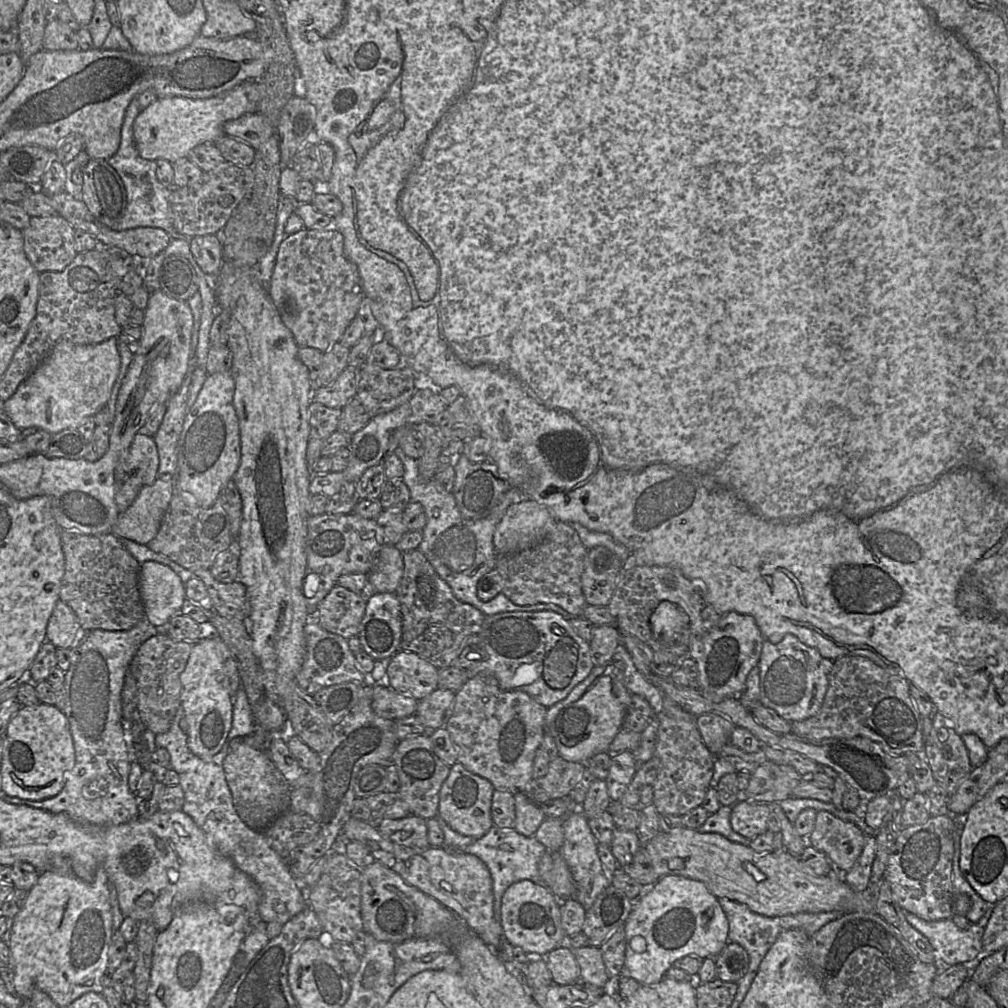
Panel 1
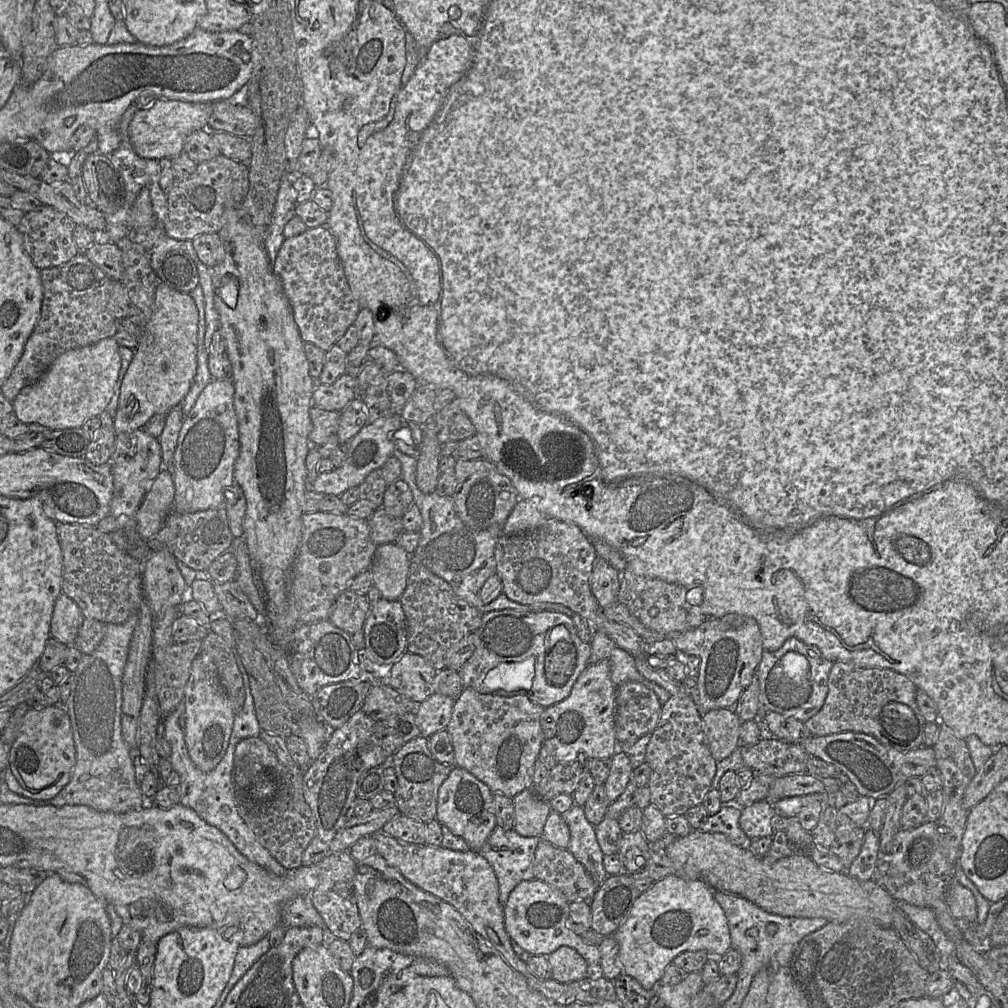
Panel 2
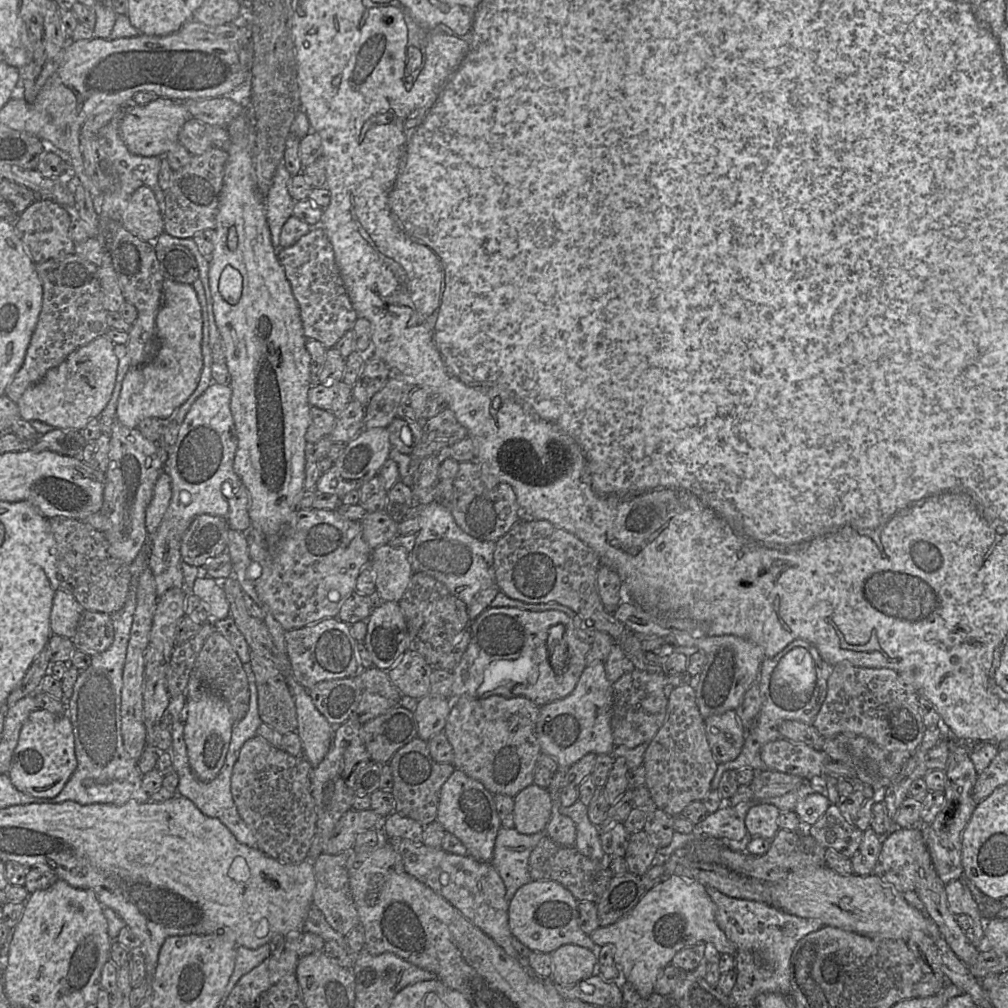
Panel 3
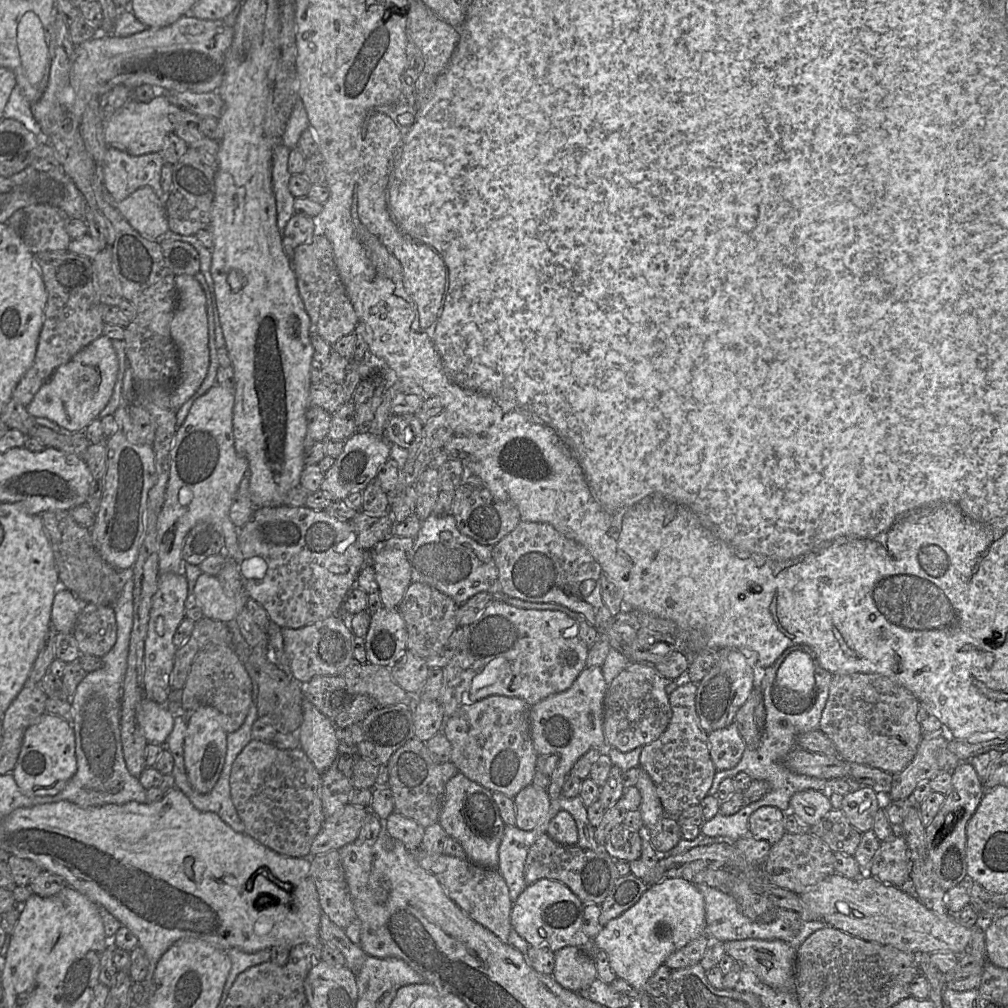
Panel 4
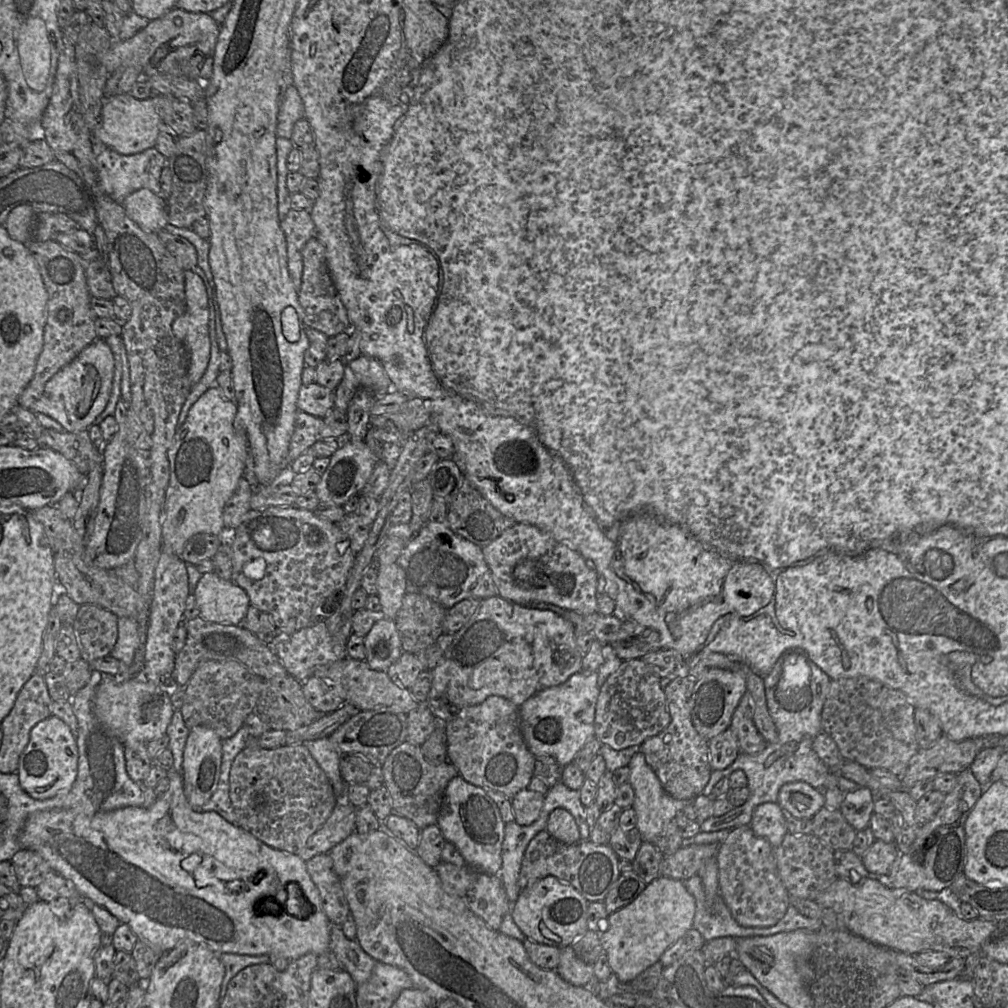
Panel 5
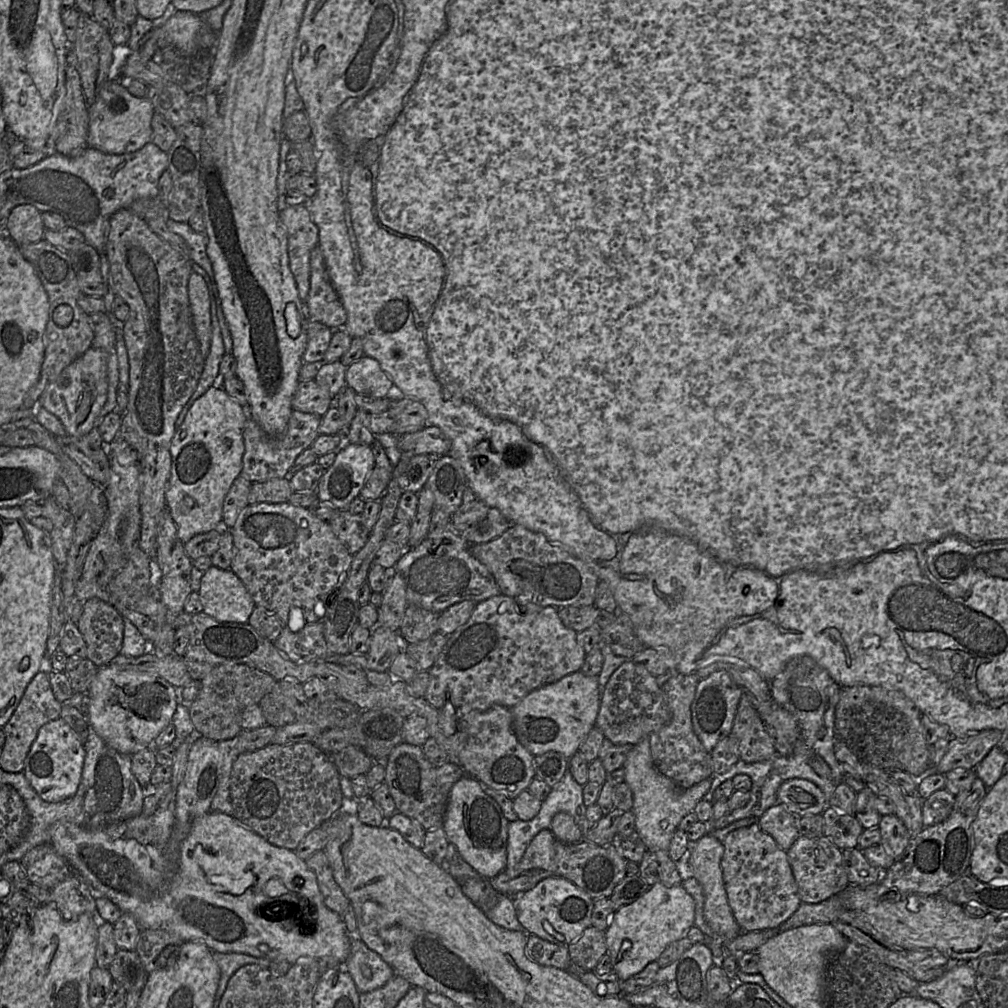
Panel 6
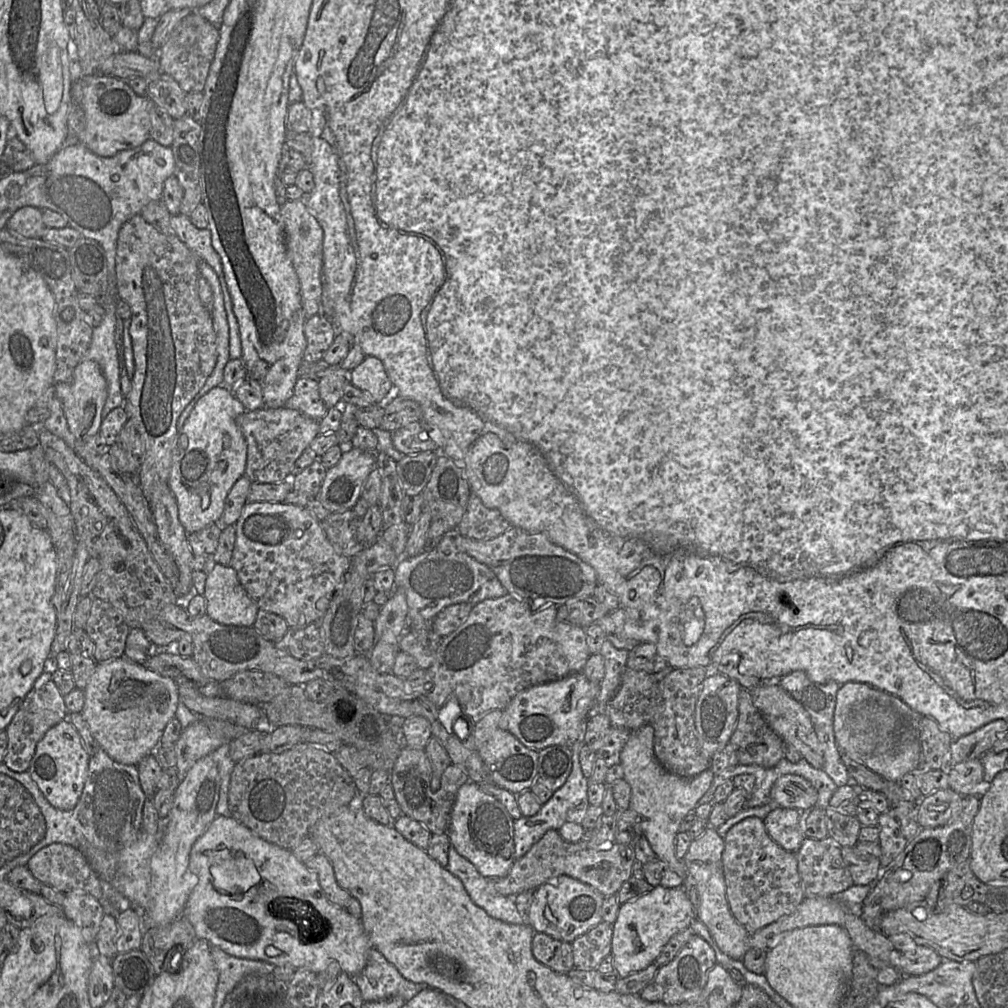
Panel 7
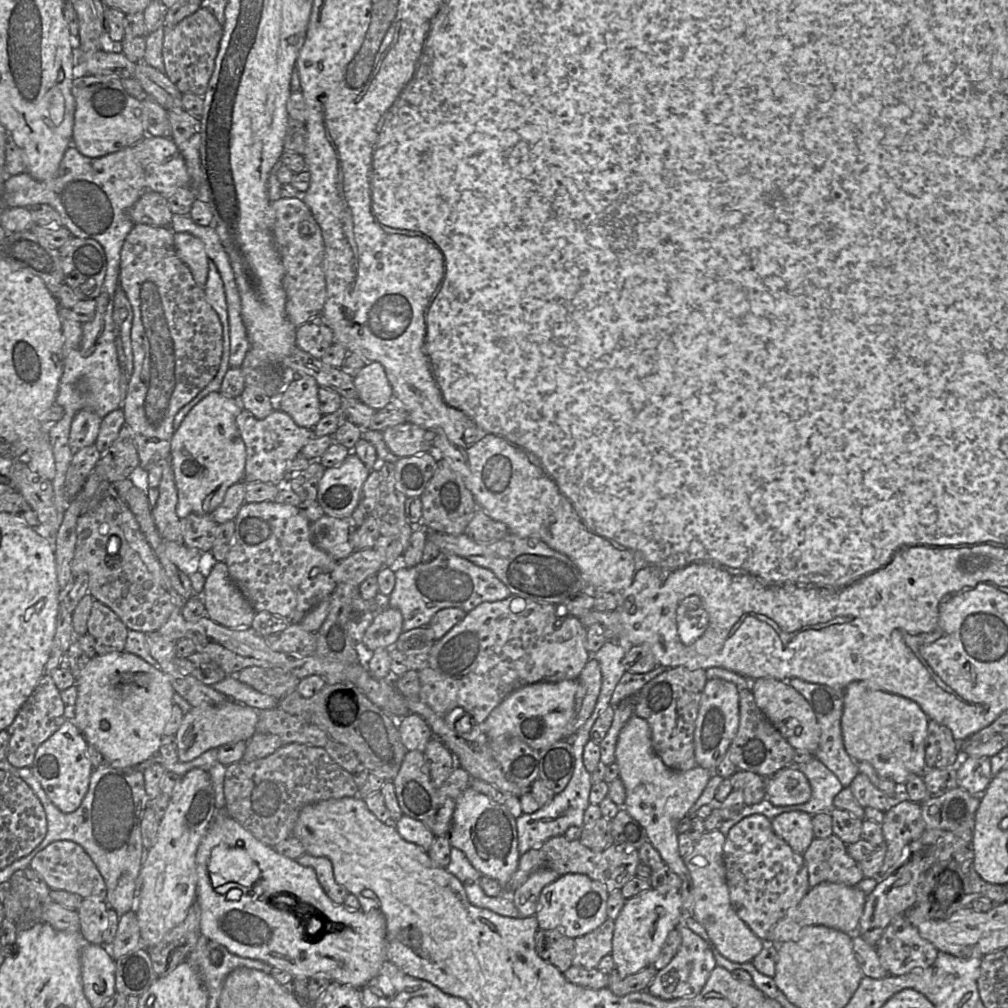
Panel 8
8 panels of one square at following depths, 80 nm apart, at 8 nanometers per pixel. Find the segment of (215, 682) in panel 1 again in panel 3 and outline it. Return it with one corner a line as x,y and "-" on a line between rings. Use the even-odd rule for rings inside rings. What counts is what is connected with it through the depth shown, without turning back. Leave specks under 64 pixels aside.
205,686
186,695
184,740
191,769
203,781
213,780
221,770
229,748
233,720
228,703

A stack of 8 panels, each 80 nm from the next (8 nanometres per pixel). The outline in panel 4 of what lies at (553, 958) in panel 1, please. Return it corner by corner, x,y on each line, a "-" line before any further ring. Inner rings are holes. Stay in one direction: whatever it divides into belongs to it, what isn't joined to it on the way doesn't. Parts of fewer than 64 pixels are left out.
565,946
554,952
554,959
555,966
552,976
565,989
579,992
597,978
594,956
584,952
581,947

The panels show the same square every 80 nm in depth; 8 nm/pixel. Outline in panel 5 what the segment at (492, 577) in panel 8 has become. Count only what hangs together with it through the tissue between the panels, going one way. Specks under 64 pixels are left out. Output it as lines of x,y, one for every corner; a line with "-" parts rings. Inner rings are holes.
427,521
406,543
396,563
405,572
406,592
423,594
445,609
453,607
464,599
485,599
497,595
497,588
484,559
482,548
454,533
447,522

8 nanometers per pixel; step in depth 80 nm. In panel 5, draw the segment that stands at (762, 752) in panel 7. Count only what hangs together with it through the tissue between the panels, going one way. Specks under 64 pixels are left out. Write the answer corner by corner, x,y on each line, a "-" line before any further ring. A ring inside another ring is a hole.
748,691
741,698
733,713
730,728
737,735
740,752
756,755
762,752
768,744
754,723
751,696

